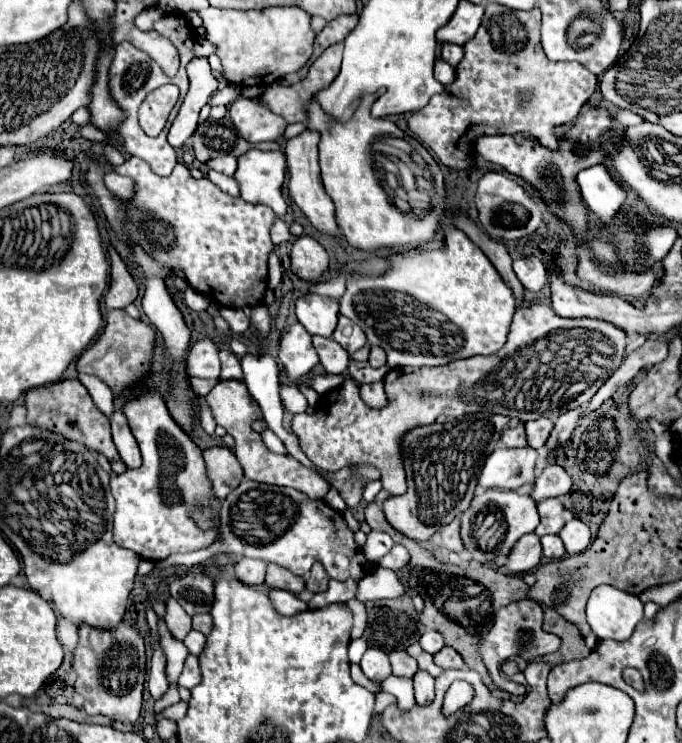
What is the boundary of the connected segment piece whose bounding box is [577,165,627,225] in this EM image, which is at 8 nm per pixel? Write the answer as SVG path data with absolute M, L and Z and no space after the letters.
M595 165L579 171L577 183L585 203L591 211L595 211L603 225L619 211L625 201L625 187L609 175L605 165Z

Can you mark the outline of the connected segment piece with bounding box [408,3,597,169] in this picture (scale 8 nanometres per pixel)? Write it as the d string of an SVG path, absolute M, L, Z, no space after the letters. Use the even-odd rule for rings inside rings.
M497 3L485 5L485 15L477 35L465 43L465 57L455 69L455 81L447 85L441 95L434 95L423 109L415 111L408 120L408 128L413 136L423 145L431 147L443 165L453 169L467 169L475 159L473 143L481 135L515 135L527 131L535 135L543 147L551 151L559 149L555 127L565 125L577 117L583 103L597 89L597 77L579 63L549 61L539 43L539 25L541 11L537 7L531 11L513 11ZM521 93L531 93L531 99L525 101L525 105L519 99Z

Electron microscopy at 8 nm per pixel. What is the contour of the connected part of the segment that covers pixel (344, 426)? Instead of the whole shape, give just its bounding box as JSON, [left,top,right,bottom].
[291,305,627,495]

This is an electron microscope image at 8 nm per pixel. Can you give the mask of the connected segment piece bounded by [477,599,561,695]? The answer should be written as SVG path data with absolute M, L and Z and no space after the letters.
M523 599L517 603L511 603L503 609L499 609L493 625L489 627L487 633L483 633L483 637L479 637L479 653L481 659L489 671L489 677L493 681L493 685L501 691L513 693L513 695L523 695L525 687L515 683L515 681L507 681L501 677L501 665L509 659L509 657L543 657L549 653L555 653L561 647L561 639L553 633L547 633L543 629L543 607L537 601L531 599Z

